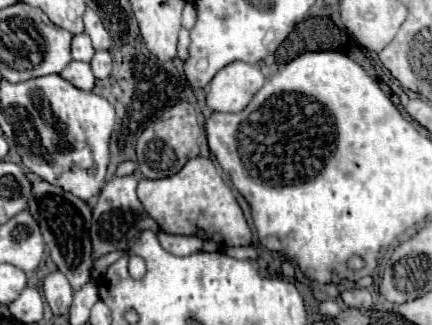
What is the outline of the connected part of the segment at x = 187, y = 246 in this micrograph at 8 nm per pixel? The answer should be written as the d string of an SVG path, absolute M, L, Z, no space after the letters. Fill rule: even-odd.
M160 232L158 240L162 248L166 248L176 256L188 256L202 250L202 240L198 236L170 236L166 232Z

